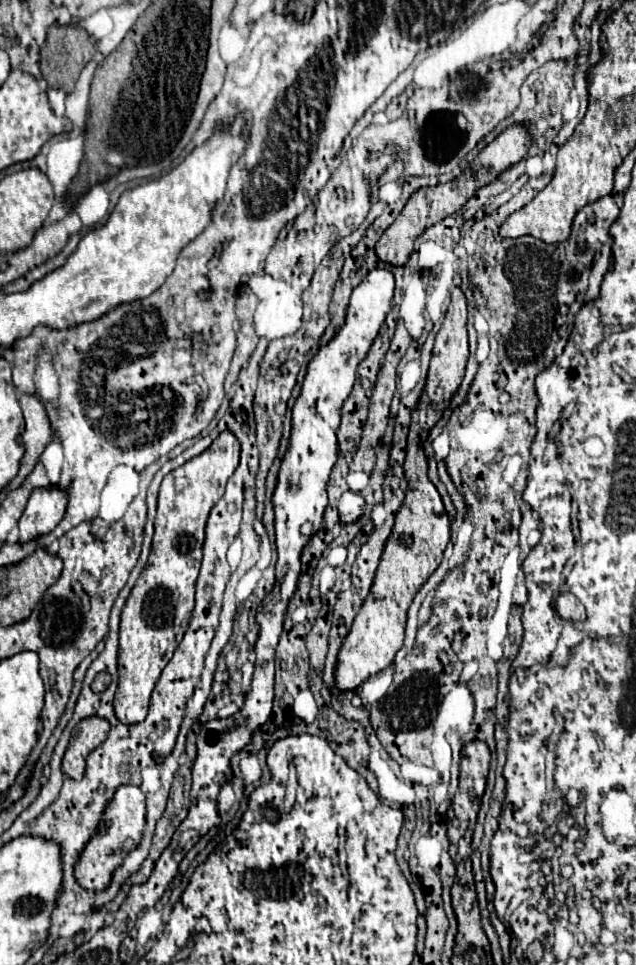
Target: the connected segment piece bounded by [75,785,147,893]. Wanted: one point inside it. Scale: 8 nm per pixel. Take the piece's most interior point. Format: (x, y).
(123, 821)

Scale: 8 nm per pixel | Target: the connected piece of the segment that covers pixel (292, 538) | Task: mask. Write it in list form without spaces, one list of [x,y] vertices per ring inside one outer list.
[[[373,269],[367,277],[353,289],[347,317],[337,335],[321,347],[307,365],[305,379],[301,385],[301,395],[293,405],[293,427],[289,437],[289,449],[281,463],[277,485],[273,491],[273,511],[275,511],[275,533],[277,533],[277,553],[281,565],[289,569],[299,565],[299,555],[311,534],[321,529],[323,511],[327,507],[327,481],[329,473],[337,461],[337,437],[335,431],[341,419],[341,405],[349,397],[357,365],[365,359],[373,339],[377,337],[387,313],[393,307],[395,279],[387,269]]]

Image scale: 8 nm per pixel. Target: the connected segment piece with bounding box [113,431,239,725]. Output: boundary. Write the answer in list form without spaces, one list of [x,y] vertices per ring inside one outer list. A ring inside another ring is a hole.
[[[223,431],[209,449],[173,469],[161,481],[149,561],[121,611],[119,687],[113,709],[115,717],[125,725],[141,723],[147,717],[151,691],[189,627],[195,607],[195,581],[201,565],[205,523],[211,507],[223,497],[225,483],[237,465],[239,441],[233,433]]]

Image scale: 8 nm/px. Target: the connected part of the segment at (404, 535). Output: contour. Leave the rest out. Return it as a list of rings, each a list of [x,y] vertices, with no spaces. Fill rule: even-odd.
[[[409,435],[405,451],[405,501],[395,513],[395,525],[383,547],[371,591],[365,597],[359,613],[355,615],[353,625],[337,653],[335,687],[341,691],[357,689],[369,675],[375,675],[391,665],[395,653],[403,647],[407,609],[427,577],[439,567],[443,551],[451,539],[451,519],[443,507],[437,489],[427,479],[427,459],[421,451],[419,441],[411,441]]]

